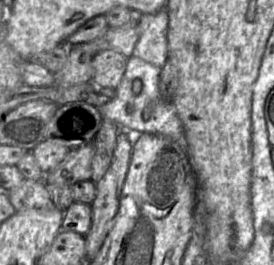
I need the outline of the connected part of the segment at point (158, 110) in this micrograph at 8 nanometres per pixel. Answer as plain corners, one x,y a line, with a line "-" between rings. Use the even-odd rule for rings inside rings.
139,57
127,58
125,73
116,88
116,96
110,102
99,106
98,110
102,118
110,119
121,129
130,133
150,133
169,138
184,147
186,150
186,137
182,122
177,114
172,101
166,101
160,94
160,72
161,68
150,64
-
135,79
142,81
142,91
135,94
132,84

